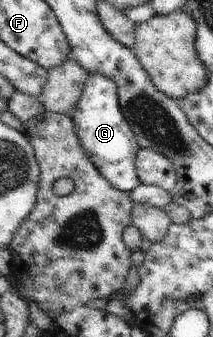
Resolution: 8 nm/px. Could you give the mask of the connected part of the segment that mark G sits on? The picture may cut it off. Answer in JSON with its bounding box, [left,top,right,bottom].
[71,73,140,193]

